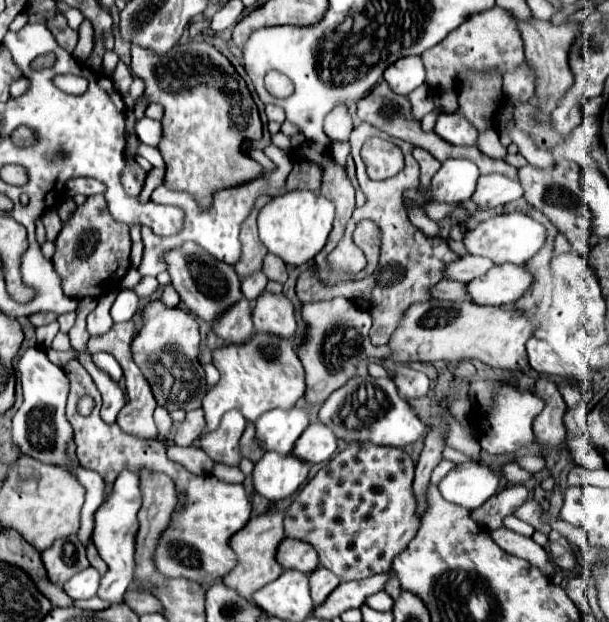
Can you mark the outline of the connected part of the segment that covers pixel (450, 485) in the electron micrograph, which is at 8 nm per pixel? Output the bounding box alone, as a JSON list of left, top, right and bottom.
[439,459,501,511]

